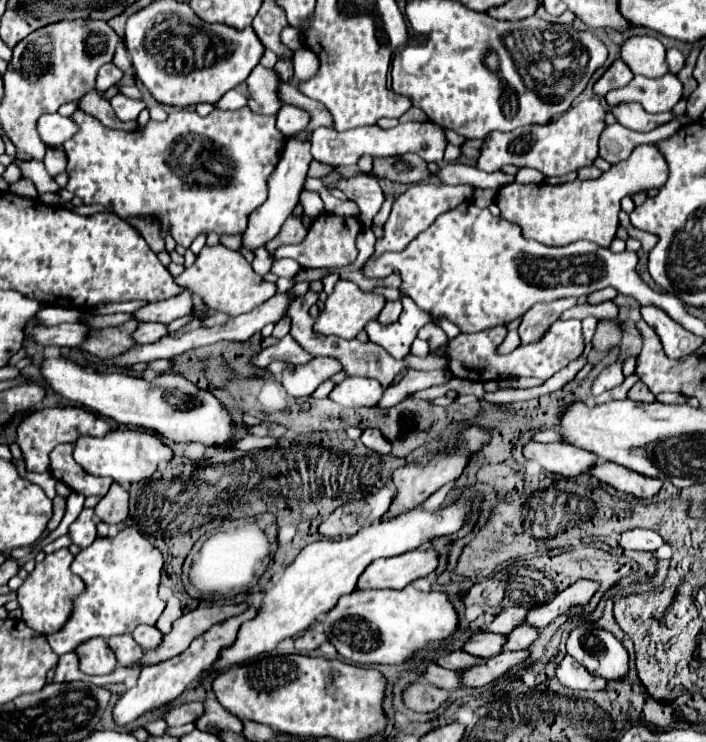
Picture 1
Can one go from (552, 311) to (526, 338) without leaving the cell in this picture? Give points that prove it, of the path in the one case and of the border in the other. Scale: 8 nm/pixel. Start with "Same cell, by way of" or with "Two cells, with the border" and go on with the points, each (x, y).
Same cell, by way of (539, 326)

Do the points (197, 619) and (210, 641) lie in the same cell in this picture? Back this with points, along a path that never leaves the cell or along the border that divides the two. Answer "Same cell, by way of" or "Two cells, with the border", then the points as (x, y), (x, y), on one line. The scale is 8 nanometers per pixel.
Two cells, with the border (159, 662), (181, 655), (187, 648), (190, 648), (193, 640), (208, 632), (214, 625), (225, 623), (225, 620), (246, 612), (250, 605)

